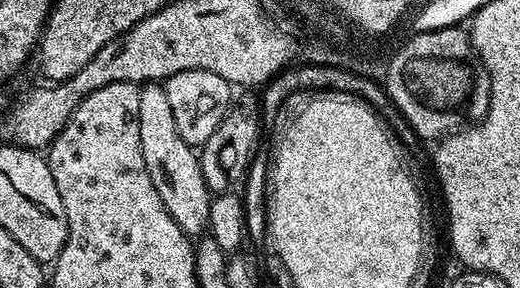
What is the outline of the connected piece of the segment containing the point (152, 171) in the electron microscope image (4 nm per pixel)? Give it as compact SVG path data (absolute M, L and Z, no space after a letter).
M161 82L143 83L138 87L140 97L140 153L144 153L144 165L148 169L148 177L152 177L152 185L156 185L156 193L160 193L160 201L164 201L164 209L172 213L172 221L180 225L186 235L198 237L209 228L208 213L212 192L204 181L202 161L199 152L190 146L184 137L180 137L180 129L176 129L176 117L172 113L172 104L168 102L168 93Z

